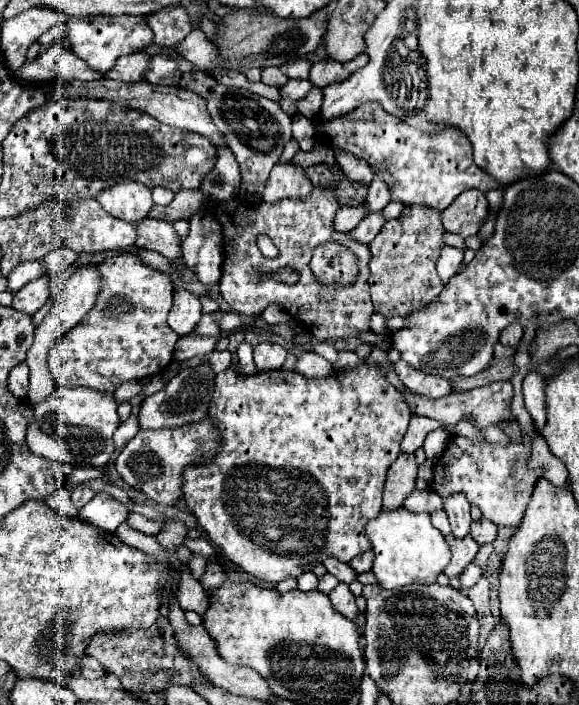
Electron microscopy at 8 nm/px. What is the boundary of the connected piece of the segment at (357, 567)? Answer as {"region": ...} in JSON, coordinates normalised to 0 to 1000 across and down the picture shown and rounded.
{"region":[[[632,782],[632,784],[618,787],[618,790],[611,790],[611,793],[604,796],[604,804],[608,804],[615,813],[632,813],[632,810],[642,807],[642,793],[646,793],[642,782]]]}

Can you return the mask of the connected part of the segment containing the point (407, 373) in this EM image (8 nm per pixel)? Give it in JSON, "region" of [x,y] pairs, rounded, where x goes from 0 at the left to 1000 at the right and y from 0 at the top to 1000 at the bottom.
{"region":[[[694,509],[684,515],[684,529],[687,529],[691,540],[712,557],[718,557],[718,560],[732,560],[732,563],[743,563],[743,566],[760,566],[760,563],[781,557],[781,549],[777,549],[774,538],[750,535],[750,532],[729,529],[729,526],[718,526],[705,515],[698,515]]]}

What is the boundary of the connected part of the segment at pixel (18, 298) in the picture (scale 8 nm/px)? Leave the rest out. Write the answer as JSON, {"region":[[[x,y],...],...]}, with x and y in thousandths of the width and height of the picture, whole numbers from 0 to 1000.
{"region":[[[69,393],[69,396],[59,396],[48,404],[41,404],[31,416],[24,416],[21,438],[59,447],[83,427],[83,421],[86,421],[83,393]]]}

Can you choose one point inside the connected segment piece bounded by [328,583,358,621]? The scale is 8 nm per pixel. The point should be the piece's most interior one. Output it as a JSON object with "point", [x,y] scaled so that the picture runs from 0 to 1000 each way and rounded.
{"point":[591,851]}

